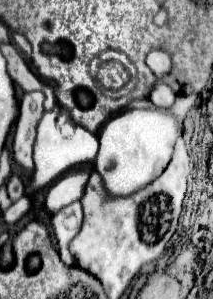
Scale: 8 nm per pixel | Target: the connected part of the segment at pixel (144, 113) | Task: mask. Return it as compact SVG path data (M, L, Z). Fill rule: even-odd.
M129 109L111 117L101 129L99 153L93 163L93 169L101 175L107 195L129 197L131 193L155 181L169 165L175 141L181 131L183 125L179 123L179 119L161 109Z

